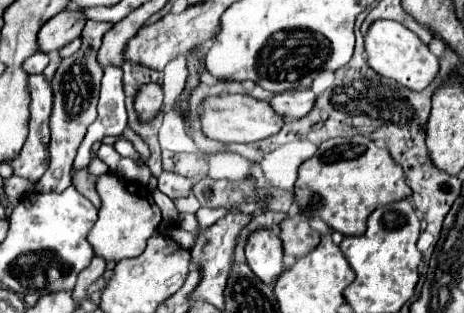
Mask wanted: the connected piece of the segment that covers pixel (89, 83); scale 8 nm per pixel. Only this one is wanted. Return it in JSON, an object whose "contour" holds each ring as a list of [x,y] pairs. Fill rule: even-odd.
{"contour":[[[85,20],[83,34],[87,38],[81,38],[81,50],[73,54],[71,58],[61,60],[61,66],[51,80],[53,86],[53,114],[51,114],[51,144],[49,144],[49,154],[51,154],[51,164],[47,172],[41,176],[41,180],[35,184],[37,192],[63,192],[71,184],[71,164],[75,160],[77,148],[89,128],[89,124],[97,118],[97,102],[99,102],[99,86],[101,86],[101,76],[103,68],[97,62],[97,50],[101,46],[101,36],[111,28],[111,22],[95,22],[95,20]]]}

